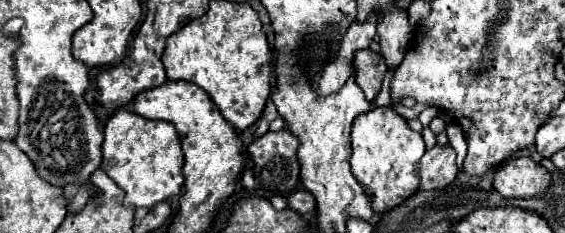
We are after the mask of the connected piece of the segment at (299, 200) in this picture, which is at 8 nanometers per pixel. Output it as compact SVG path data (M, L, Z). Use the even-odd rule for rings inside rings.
M293 191L293 193L287 193L287 203L289 203L289 209L305 215L305 213L313 213L315 211L315 199L309 191Z

